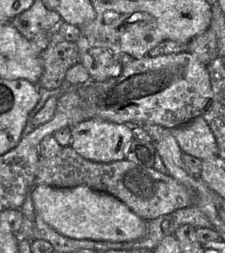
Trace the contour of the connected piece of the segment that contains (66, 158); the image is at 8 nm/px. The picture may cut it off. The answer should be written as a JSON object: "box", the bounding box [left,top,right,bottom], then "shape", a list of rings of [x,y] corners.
{"box":[36,146,193,221],"shape":[[[71,146],[62,147],[61,151],[51,158],[39,156],[36,185],[41,184],[59,188],[85,185],[97,191],[107,192],[146,221],[193,205],[190,191],[170,175],[154,168],[140,166],[126,158],[110,163],[93,162],[80,156]]]}

